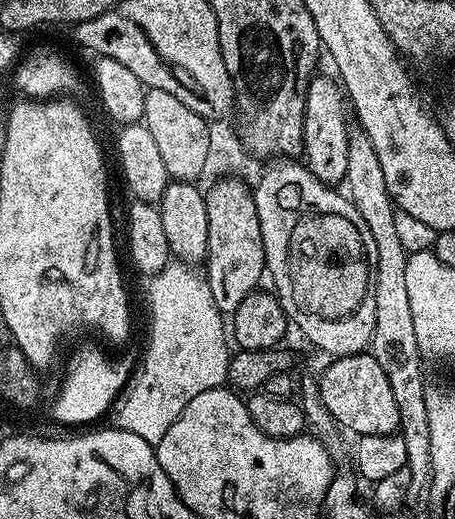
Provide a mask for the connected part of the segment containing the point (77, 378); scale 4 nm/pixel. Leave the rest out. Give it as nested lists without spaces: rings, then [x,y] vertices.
[[[85,346],[79,349],[69,360],[59,394],[51,408],[54,418],[63,424],[83,424],[79,426],[87,426],[90,425],[87,423],[99,419],[102,415],[104,417],[110,411],[111,404],[119,396],[120,390],[127,384],[136,362],[136,357],[131,356],[121,356],[113,362],[101,349],[93,346]]]

